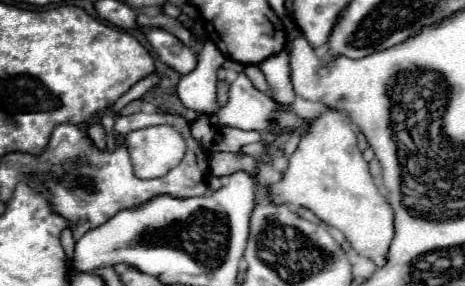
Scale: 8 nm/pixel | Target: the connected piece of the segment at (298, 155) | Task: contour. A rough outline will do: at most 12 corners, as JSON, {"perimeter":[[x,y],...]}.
{"perimeter":[[346,114],[310,120],[274,202],[384,264],[394,212]]}

